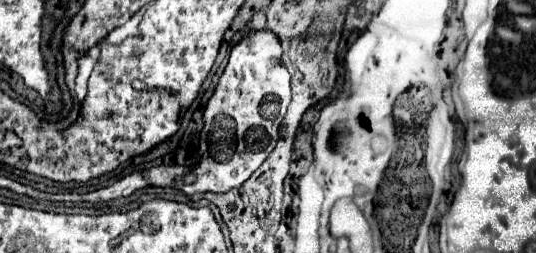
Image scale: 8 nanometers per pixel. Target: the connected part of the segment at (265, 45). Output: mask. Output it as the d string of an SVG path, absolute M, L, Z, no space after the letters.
M255 31L253 35L245 37L239 45L233 47L229 55L229 63L225 67L225 73L221 75L213 97L209 99L207 107L204 107L203 121L204 127L201 131L201 137L217 137L213 149L213 141L205 139L205 145L199 147L199 159L191 167L169 167L169 185L173 189L179 189L187 195L193 193L225 193L233 187L241 187L255 169L261 167L261 163L267 159L267 155L275 149L275 143L279 139L279 125L287 113L287 105L291 101L291 77L287 67L281 63L281 43L277 35L271 31Z

